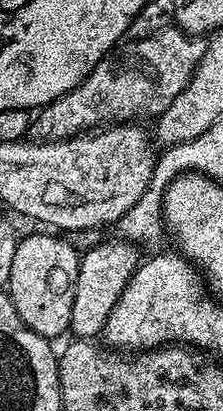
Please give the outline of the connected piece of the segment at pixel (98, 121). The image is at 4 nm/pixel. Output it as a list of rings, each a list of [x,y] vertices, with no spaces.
[[[178,27],[162,29],[149,39],[128,40],[103,57],[73,91],[38,110],[31,122],[30,136],[36,141],[65,141],[100,127],[131,123],[143,115],[158,118],[185,91],[206,50],[203,37],[193,37]]]

